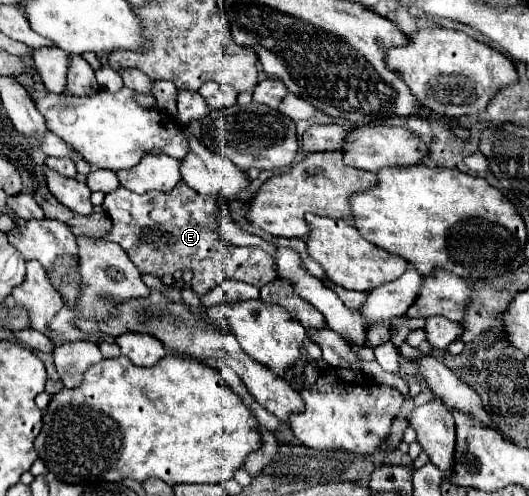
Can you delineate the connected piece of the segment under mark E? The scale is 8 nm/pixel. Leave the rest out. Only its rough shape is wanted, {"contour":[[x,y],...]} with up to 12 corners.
{"contour":[[183,181],[169,193],[117,187],[105,239],[141,273],[193,273],[205,295],[225,279],[263,287],[221,237],[217,201]]}

